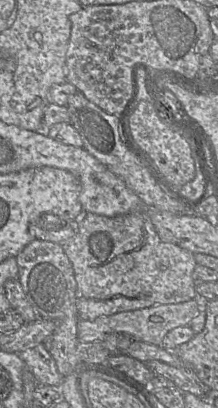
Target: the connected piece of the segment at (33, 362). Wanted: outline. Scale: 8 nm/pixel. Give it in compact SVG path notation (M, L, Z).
M43 343L19 352L18 356L25 362L38 383L59 389L63 377Z

